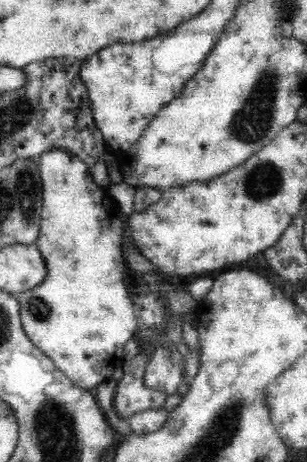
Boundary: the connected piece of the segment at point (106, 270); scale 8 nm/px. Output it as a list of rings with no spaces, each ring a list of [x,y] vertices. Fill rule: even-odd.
[[[52,148],[52,150],[44,152],[44,154],[40,156],[40,176],[43,188],[43,205],[40,214],[40,234],[36,245],[42,257],[44,257],[47,273],[46,278],[43,278],[40,286],[36,286],[36,288],[32,288],[32,290],[26,290],[26,292],[22,292],[18,295],[21,323],[23,324],[23,329],[27,337],[34,343],[34,346],[37,346],[48,358],[51,358],[54,365],[63,374],[66,374],[75,385],[86,390],[95,390],[99,384],[111,378],[114,369],[117,367],[116,362],[118,362],[118,366],[123,364],[124,346],[126,346],[126,342],[128,342],[130,338],[134,338],[136,324],[138,324],[136,305],[134,305],[131,294],[126,290],[126,284],[124,284],[127,264],[125,262],[125,252],[123,251],[122,220],[120,220],[123,215],[113,197],[110,198],[105,192],[105,189],[94,180],[88,165],[64,148]],[[56,244],[58,244],[62,250],[68,252],[68,254],[64,254],[64,256],[58,258],[58,260],[56,260],[56,256],[52,256],[52,246],[56,246]]]

